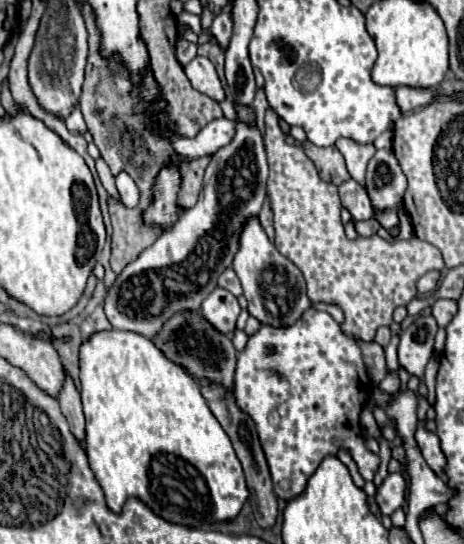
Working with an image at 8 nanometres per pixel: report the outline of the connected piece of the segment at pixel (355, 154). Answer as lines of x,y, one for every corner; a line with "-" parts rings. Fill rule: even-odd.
338,139
336,141
336,147
340,149
340,153
344,155
346,159
346,167
350,171
350,177
354,181
362,181
360,185
366,187
364,183
364,173
366,173
366,165
368,161
372,159
372,155
376,153
374,145
368,143
368,145
362,145
362,143
356,143
352,139

